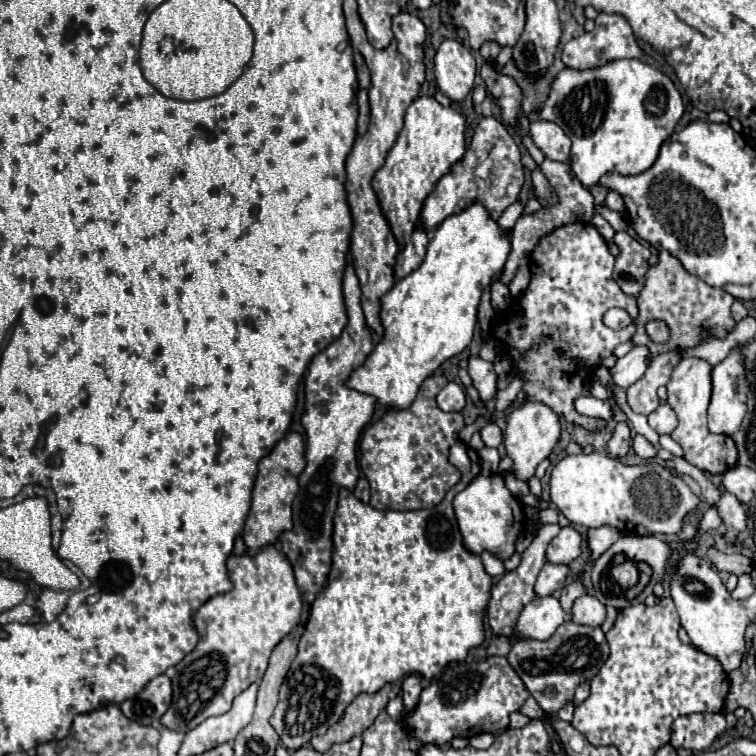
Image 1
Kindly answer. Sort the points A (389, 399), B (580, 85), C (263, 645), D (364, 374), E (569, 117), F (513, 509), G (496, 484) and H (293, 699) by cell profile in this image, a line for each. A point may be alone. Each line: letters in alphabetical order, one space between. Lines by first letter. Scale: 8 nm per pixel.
A D
B E
C
F G
H

